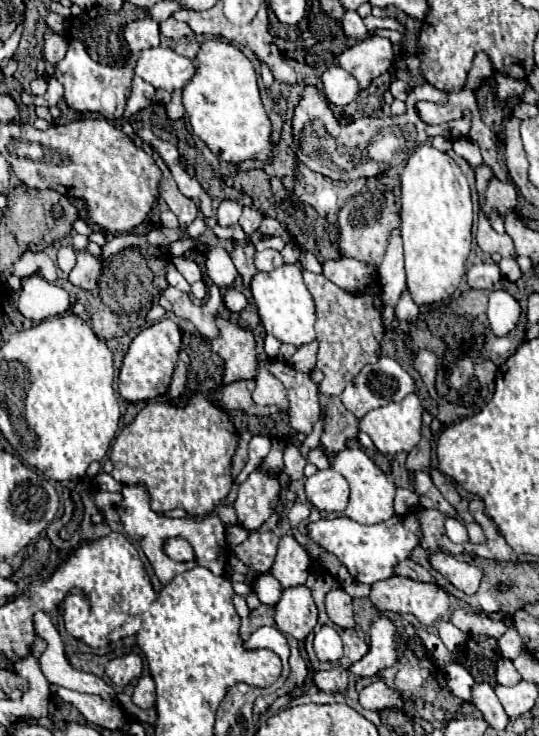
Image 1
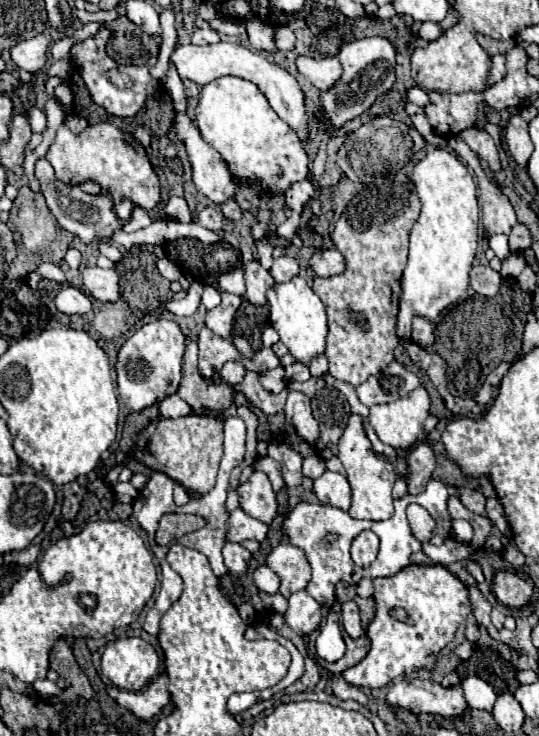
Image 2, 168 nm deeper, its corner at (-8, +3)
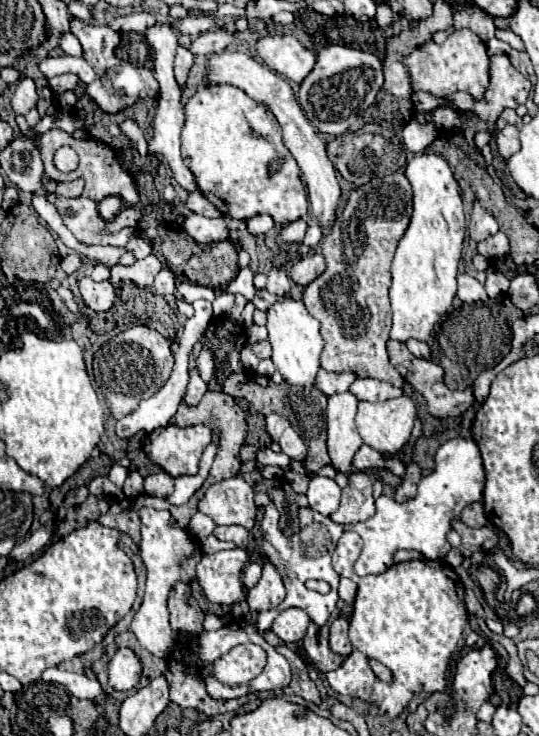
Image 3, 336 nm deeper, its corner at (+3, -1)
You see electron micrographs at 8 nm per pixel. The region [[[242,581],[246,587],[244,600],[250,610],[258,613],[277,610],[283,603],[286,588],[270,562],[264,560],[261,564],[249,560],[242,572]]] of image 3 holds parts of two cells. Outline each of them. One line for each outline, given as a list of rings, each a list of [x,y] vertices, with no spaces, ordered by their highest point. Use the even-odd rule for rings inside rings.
[[[249,560],[244,572],[242,572],[242,581],[246,589],[253,588],[253,585],[257,584],[259,578],[262,575],[262,564]]]
[[[264,560],[262,575],[253,588],[246,589],[246,600],[250,610],[265,612],[277,610],[286,596],[286,588],[281,576],[274,571],[270,562]]]

